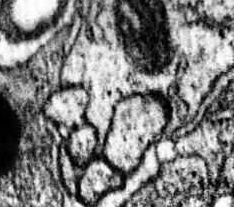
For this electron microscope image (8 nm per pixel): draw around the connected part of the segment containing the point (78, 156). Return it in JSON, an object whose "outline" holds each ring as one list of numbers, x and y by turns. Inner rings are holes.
{"outline":[[84,124,70,132,68,152,76,164,84,166,94,156,94,148,96,148,96,130,90,124]]}

